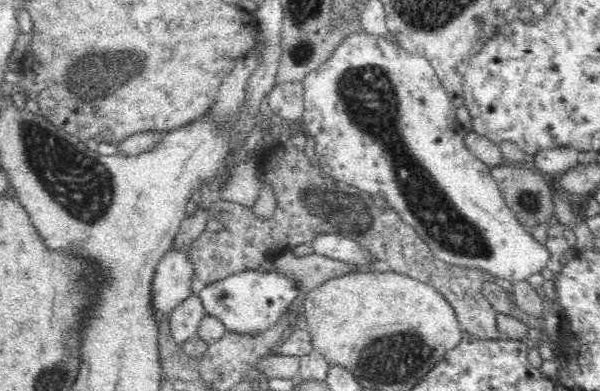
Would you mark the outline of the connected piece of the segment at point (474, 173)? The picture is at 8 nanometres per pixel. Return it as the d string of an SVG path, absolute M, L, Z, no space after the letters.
M362 30L347 36L322 66L306 74L302 83L305 109L299 126L315 140L315 154L319 167L339 182L368 192L370 195L382 197L387 202L388 207L398 212L402 220L410 224L410 227L414 228L414 231L426 241L428 248L437 259L451 265L480 268L498 279L504 278L504 280L511 282L526 281L528 276L538 274L542 272L543 268L546 268L551 256L549 248L534 240L533 236L517 220L492 177L491 168L484 162L478 161L466 148L464 137L468 132L455 131L458 130L459 125L456 118L457 107L450 102L442 82L436 76L434 67L423 56L404 50L400 45L385 39L385 35L376 36Z

